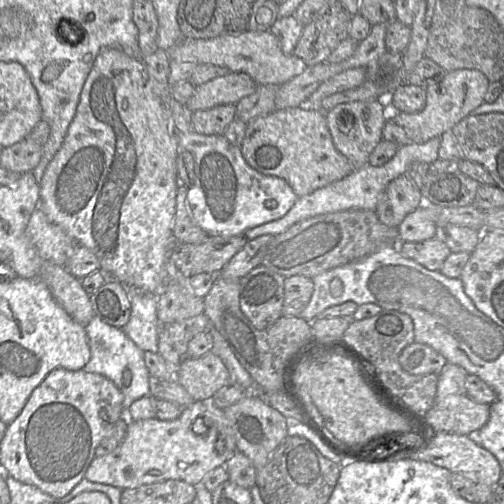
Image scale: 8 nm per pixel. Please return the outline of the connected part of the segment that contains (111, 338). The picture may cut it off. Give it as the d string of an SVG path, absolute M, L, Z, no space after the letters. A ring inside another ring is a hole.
M96 315L85 329L91 357L82 369L86 372L103 375L117 386L123 394L123 415L125 415L125 411L135 400L150 395L150 375L145 365L144 351L122 329L103 322Z

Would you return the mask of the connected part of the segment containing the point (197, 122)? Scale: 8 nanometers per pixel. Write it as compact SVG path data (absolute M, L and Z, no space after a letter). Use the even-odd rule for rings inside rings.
M225 104L192 112L192 125L198 134L221 135L236 118L235 105Z

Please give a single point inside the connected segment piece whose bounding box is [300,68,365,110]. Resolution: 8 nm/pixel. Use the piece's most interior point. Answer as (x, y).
(352, 78)

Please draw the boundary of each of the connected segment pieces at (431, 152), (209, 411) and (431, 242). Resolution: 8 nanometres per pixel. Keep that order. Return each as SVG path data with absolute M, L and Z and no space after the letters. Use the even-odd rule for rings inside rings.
M434 137L425 143L410 142L405 146L398 148L392 159L382 166L365 166L355 169L351 174L341 180L328 184L320 189L313 191L309 195L298 197L291 209L281 218L250 228L243 235L248 239L269 234L278 235L295 223L304 219L314 217L321 214L335 213L349 209L365 209L376 211L376 207L380 196L391 181L401 175L405 175L408 167L412 162L419 161L431 164L439 159L439 148L441 144L440 137Z
M193 401L182 408L181 415L174 420L154 417L130 421L123 441L109 454L95 456L84 477L91 482L111 485L120 490L166 480L184 481L195 486L202 484L202 479L208 472L224 466L236 452L235 433L223 409L216 407L211 401Z
M436 237L421 242L400 242L401 253L432 271L440 271L450 248Z

